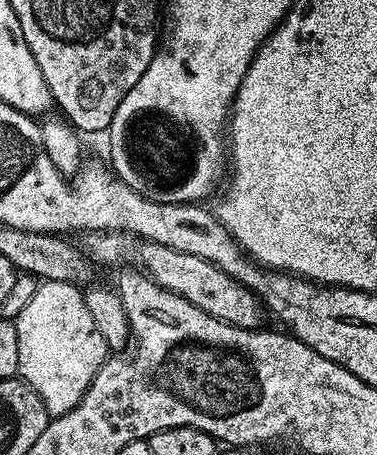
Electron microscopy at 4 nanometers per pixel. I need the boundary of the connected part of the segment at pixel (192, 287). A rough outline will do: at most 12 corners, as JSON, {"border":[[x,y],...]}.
{"border":[[87,232],[97,265],[122,264],[241,328],[264,305],[212,262],[131,232]]}

